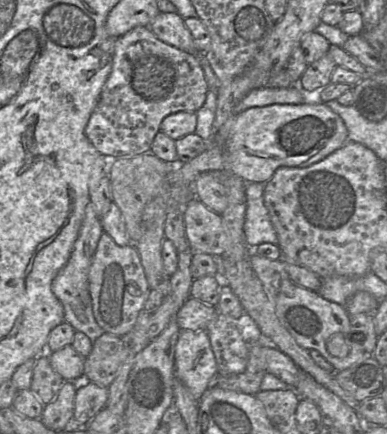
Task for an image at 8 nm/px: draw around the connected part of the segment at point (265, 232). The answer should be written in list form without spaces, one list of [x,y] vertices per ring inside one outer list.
[[[251,182],[246,185],[246,214],[244,234],[251,249],[261,243],[278,245],[276,231],[264,203],[265,184]]]

